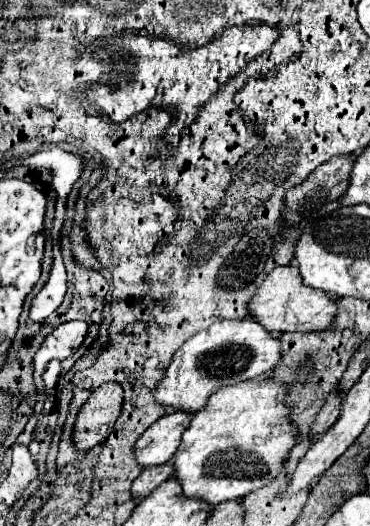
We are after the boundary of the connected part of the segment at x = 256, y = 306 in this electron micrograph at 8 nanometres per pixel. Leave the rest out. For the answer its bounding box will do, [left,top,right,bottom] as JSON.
[248,265,338,333]

